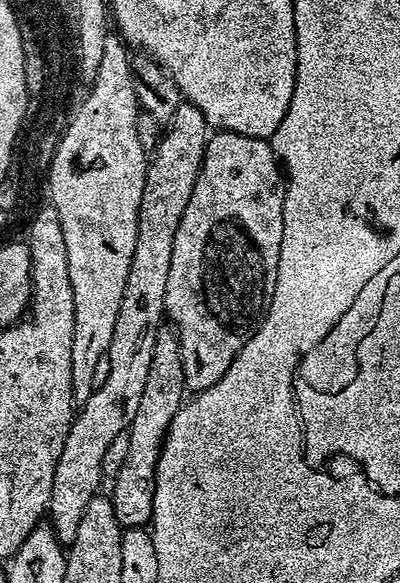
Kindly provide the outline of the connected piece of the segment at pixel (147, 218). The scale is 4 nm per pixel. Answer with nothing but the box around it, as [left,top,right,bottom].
[47,102,210,546]

